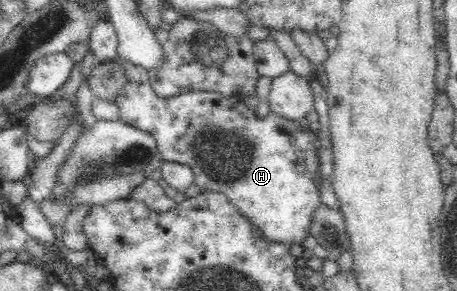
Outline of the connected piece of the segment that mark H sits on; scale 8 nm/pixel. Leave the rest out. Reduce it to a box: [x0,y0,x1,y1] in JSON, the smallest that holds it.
[113,81,321,246]

